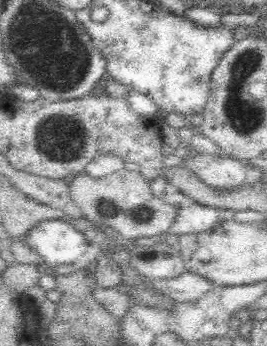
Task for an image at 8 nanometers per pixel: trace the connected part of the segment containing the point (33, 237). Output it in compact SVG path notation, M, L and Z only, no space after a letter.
M66 217L42 221L31 230L25 243L41 255L49 269L76 262L91 245L89 235L77 230Z

